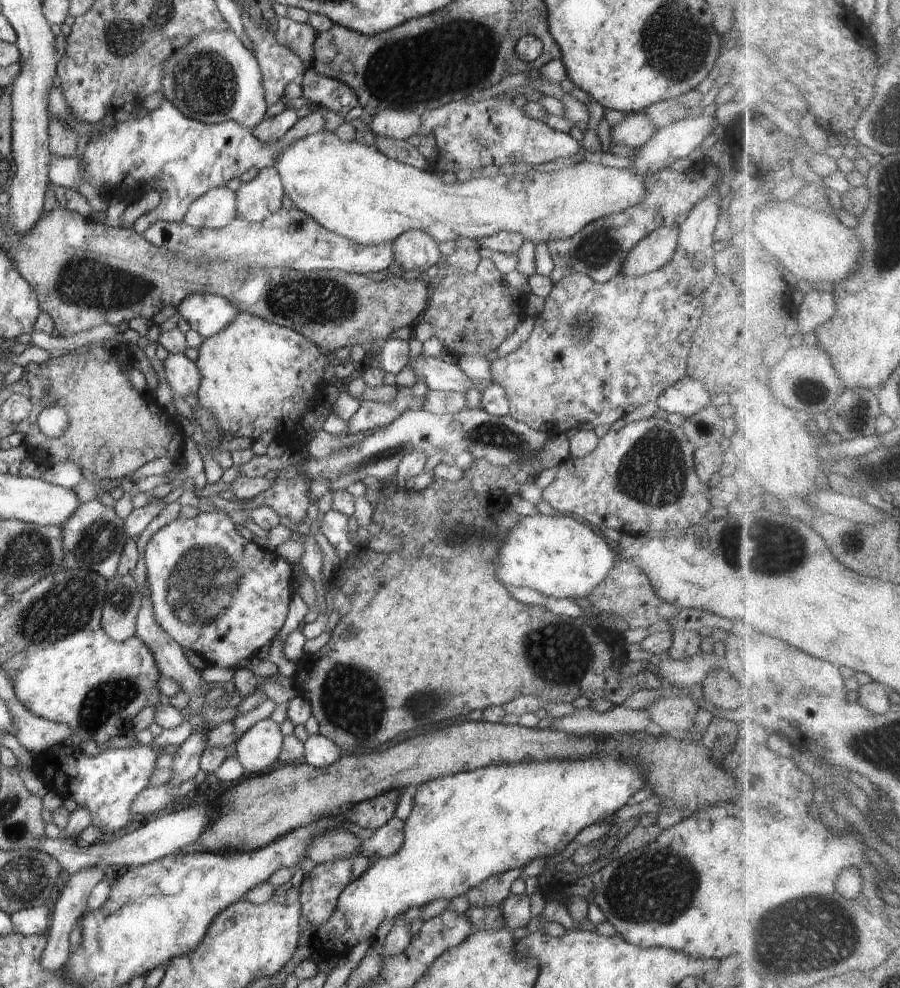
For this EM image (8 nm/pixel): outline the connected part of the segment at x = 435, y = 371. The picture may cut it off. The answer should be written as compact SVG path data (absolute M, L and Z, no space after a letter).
M424 354L418 356L418 358L412 358L410 368L414 371L416 379L422 378L430 391L465 394L467 389L472 386L476 386L481 391L486 388L484 385L474 383L456 364L446 363Z

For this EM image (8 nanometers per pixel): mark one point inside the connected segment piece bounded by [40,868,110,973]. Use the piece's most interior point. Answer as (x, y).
(73, 903)

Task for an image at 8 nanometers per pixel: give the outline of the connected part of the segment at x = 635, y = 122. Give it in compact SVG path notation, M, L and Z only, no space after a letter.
M633 113L625 116L625 120L611 128L611 144L629 146L632 149L644 147L657 134L655 125L643 113Z

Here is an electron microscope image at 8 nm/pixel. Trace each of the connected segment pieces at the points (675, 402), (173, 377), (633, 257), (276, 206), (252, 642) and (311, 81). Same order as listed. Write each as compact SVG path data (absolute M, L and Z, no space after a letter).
M689 377L670 386L655 401L658 409L668 413L678 413L686 418L697 414L702 408L719 402L705 390L704 384Z
M184 353L169 354L163 362L166 378L176 395L185 398L199 390L203 375L188 356Z
M663 227L648 234L628 254L622 274L643 276L661 270L674 257L678 247L679 230Z
M267 167L259 170L259 174L249 182L242 183L242 186L236 191L237 201L237 219L243 219L247 222L263 222L274 212L282 208L285 191L280 176L275 167Z
M201 512L192 519L180 518L156 532L144 552L144 560L146 561L147 578L149 582L149 592L151 600L154 604L154 615L159 626L182 648L191 650L201 657L208 665L234 669L242 660L251 661L256 658L260 649L268 645L282 628L287 618L290 602L295 593L297 582L293 577L293 566L287 560L279 556L275 549L266 549L257 546L251 540L246 540L236 532L236 526L232 520L224 512Z
M308 67L301 82L303 97L342 117L359 106L357 95L344 82L320 75Z

